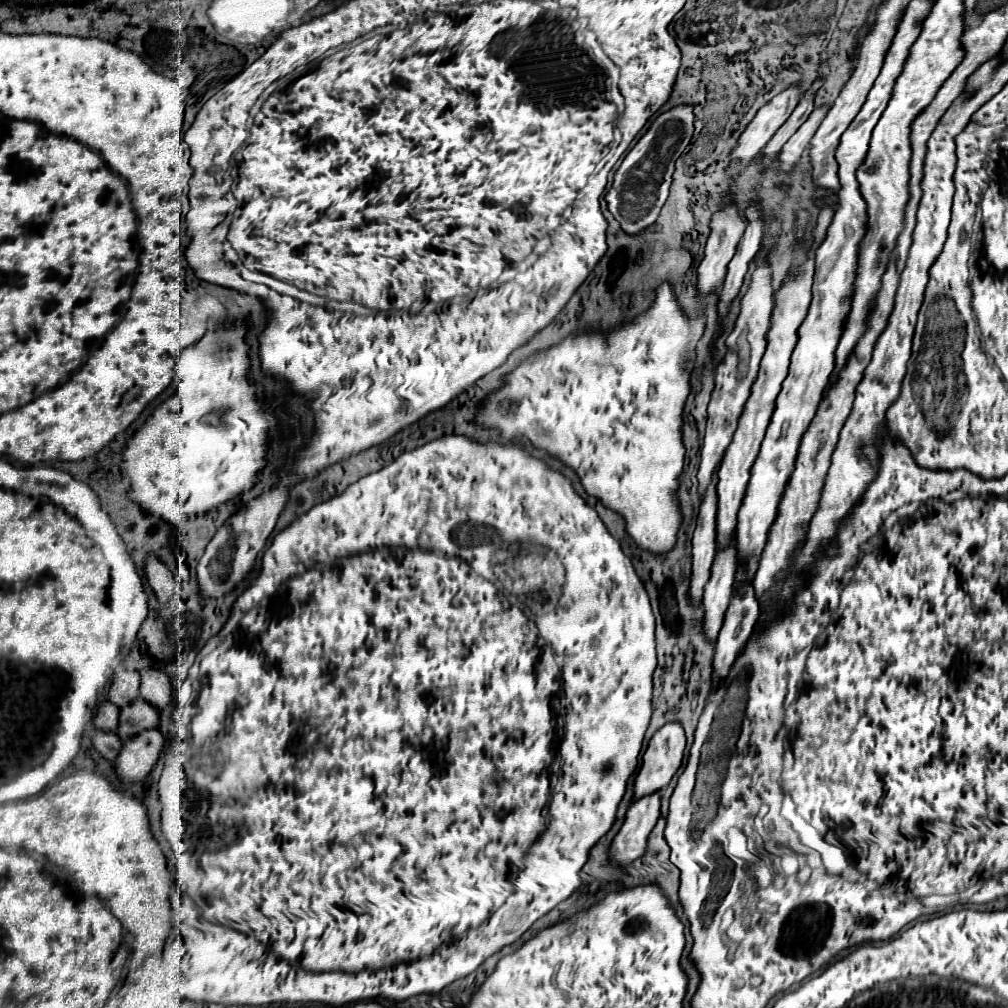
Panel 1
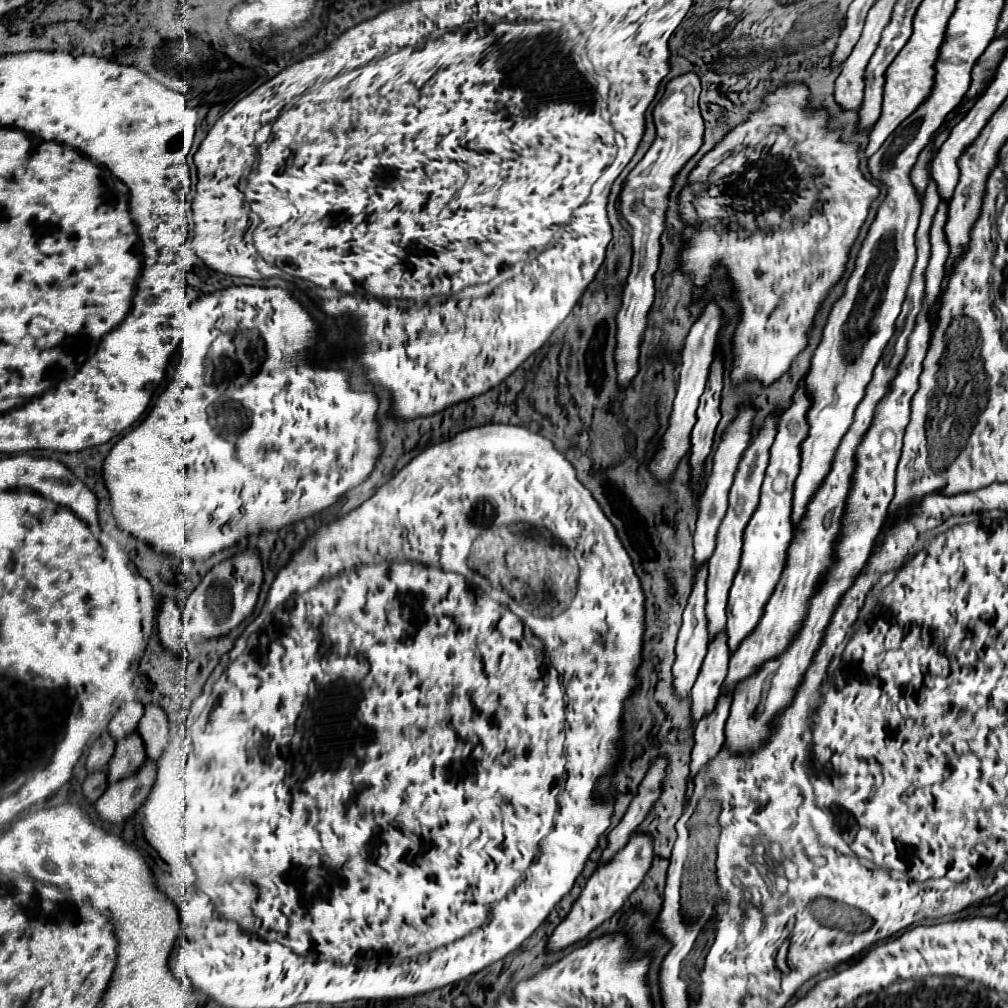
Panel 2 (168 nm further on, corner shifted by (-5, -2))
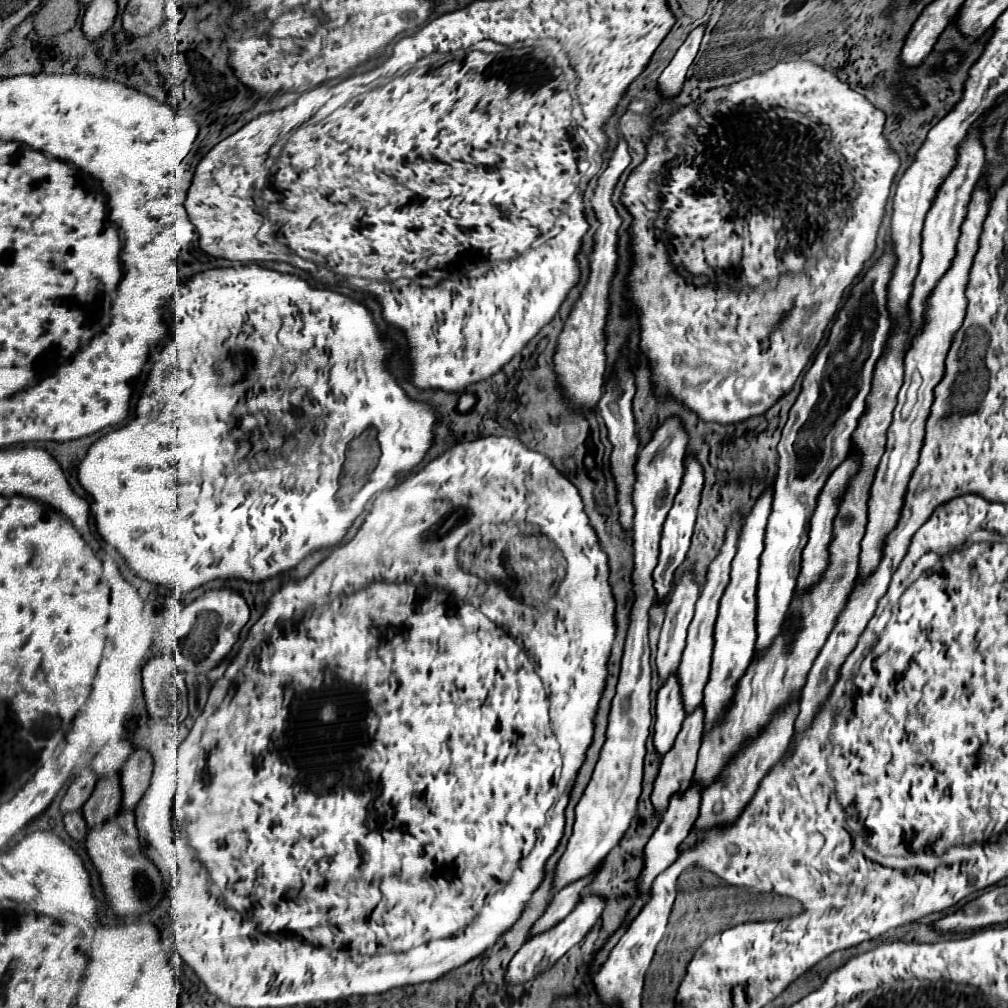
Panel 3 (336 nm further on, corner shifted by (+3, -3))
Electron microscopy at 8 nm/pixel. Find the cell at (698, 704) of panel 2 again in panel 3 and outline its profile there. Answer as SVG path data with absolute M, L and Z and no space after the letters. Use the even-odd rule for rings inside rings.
M700 704L692 714L688 714L682 722L682 730L678 732L672 748L664 754L662 758L662 766L660 766L660 774L654 782L654 792L652 792L652 804L654 808L662 814L668 806L668 800L674 792L682 792L686 790L686 786L690 786L692 776L694 776L694 768L696 768L696 754L698 754L698 746L700 746L700 738L702 738L702 728L704 728L704 706Z

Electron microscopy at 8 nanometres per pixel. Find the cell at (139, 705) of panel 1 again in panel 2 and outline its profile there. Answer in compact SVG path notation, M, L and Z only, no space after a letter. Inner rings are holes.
M132 733L124 737L118 745L116 751L108 763L108 783L120 781L122 777L130 777L130 773L136 773L146 761L144 753L144 743L138 733Z

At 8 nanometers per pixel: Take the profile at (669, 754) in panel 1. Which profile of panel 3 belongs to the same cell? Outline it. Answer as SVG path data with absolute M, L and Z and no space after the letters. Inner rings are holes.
M592 870L590 874L586 874L584 878L578 878L574 882L570 882L566 888L562 888L558 894L554 894L554 898L550 900L550 906L546 910L546 914L534 924L532 928L532 936L540 934L542 930L548 930L550 926L554 926L556 922L560 922L562 918L566 918L566 914L570 914L570 910L574 910L574 906L580 900L580 892L594 880L596 870Z

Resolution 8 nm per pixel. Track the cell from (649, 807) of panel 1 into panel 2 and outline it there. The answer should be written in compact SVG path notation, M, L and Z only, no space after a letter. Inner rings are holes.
M634 833L626 847L618 851L618 855L600 869L594 871L594 875L588 879L586 887L582 889L580 897L574 901L570 913L560 921L560 925L552 931L552 935L546 939L546 953L558 953L582 939L586 939L596 927L600 927L604 921L608 921L630 897L630 893L642 883L644 875L650 869L652 861L652 839L642 833Z

